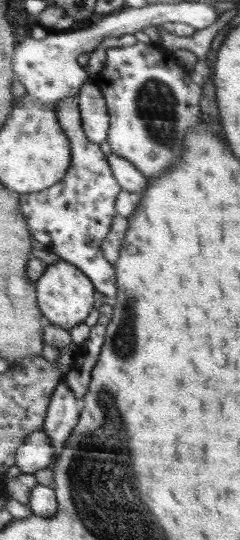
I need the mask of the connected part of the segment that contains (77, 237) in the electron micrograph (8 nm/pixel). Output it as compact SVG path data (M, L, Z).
M78 96L62 101L54 107L54 111L57 123L61 125L73 149L73 163L63 179L51 185L49 190L22 194L21 212L30 227L31 236L45 247L45 251L51 251L58 255L60 260L81 269L94 281L94 288L103 296L115 297L115 267L105 259L101 242L110 233L114 219L118 216L116 203L119 193L122 193L122 187L113 177L113 169L109 169L105 153L89 139L82 127Z

